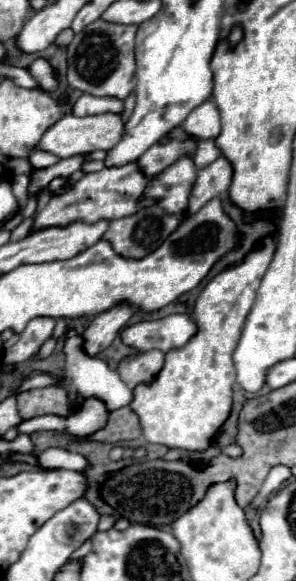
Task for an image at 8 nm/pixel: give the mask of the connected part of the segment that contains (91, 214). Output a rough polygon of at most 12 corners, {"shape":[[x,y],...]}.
{"shape":[[136,163],[88,173],[54,195],[30,231],[134,215]]}

